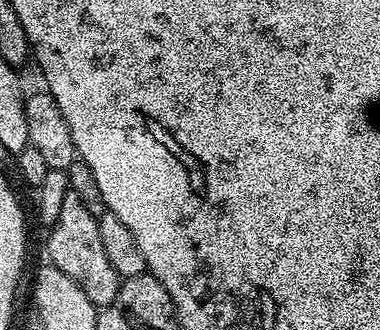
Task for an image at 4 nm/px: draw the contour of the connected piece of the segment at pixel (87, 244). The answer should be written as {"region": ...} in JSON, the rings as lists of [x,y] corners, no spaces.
{"region":[[[69,190],[66,202],[62,202],[62,210],[58,210],[58,218],[51,224],[48,236],[47,259],[62,274],[74,278],[78,286],[95,304],[97,309],[107,308],[117,303],[120,295],[120,281],[122,277],[110,266],[110,258],[106,258],[106,249],[102,247],[102,237],[98,235],[98,218],[82,206],[82,198]]]}

